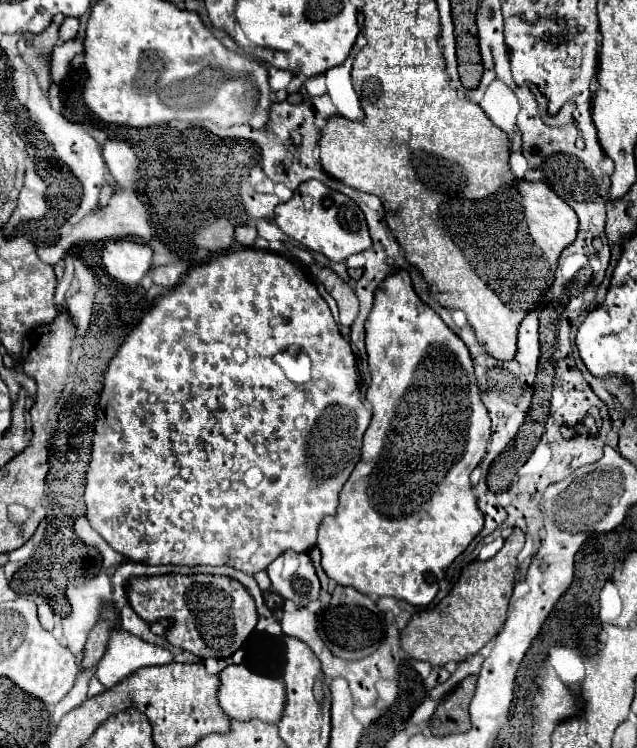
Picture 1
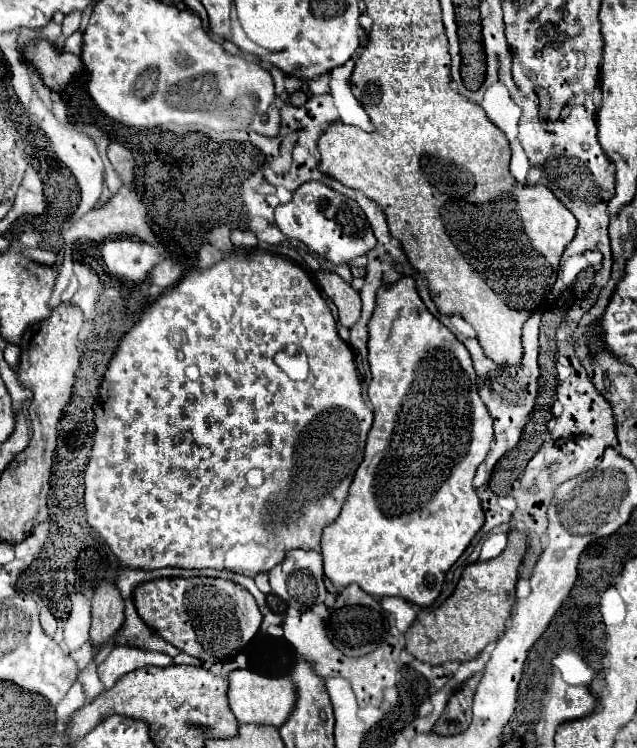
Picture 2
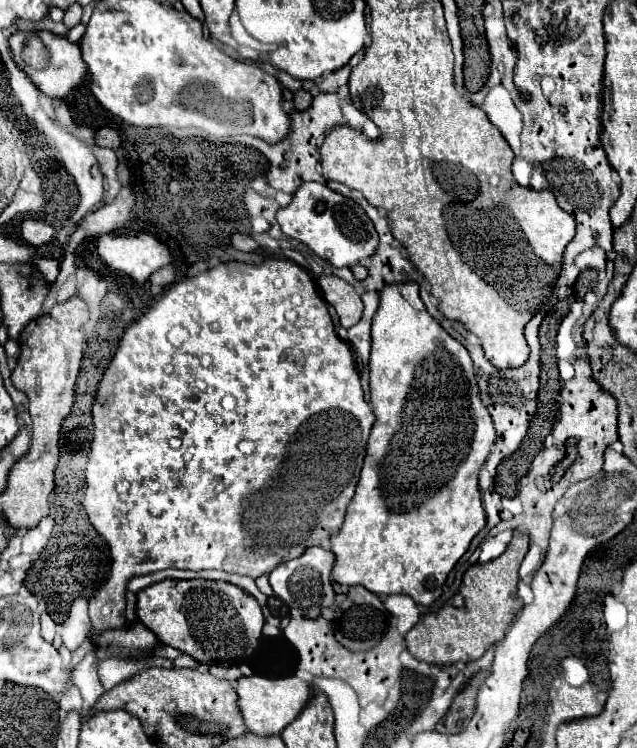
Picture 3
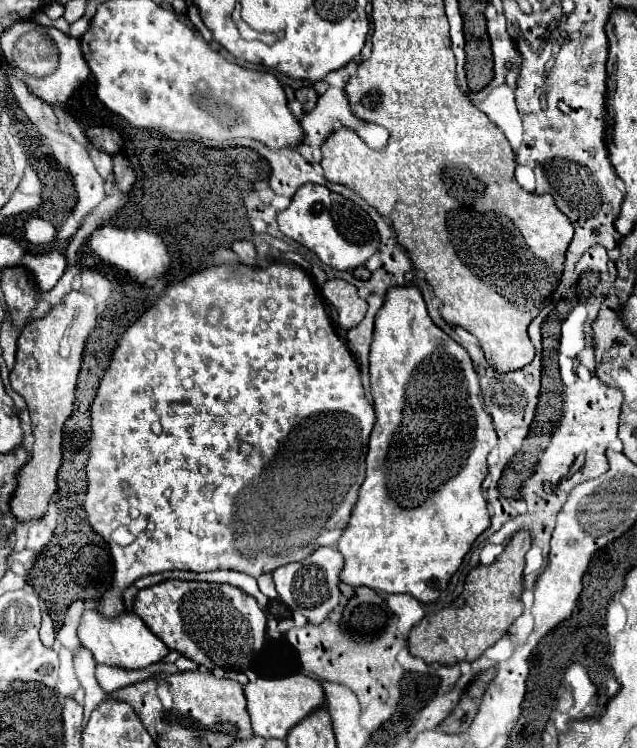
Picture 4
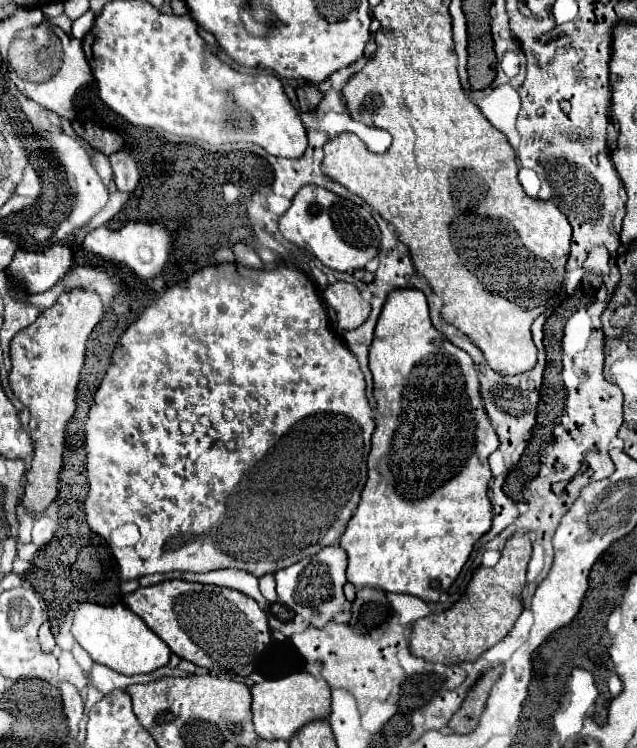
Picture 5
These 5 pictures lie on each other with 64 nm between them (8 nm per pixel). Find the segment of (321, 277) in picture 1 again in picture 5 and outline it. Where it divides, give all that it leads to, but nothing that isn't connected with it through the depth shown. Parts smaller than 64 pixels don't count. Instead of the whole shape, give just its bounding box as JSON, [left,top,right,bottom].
[322,282,370,330]

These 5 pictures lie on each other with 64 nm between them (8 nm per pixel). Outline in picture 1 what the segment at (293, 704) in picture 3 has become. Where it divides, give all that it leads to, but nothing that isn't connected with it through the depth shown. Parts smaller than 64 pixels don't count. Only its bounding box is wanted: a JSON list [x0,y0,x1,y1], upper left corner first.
[218,664,286,722]

